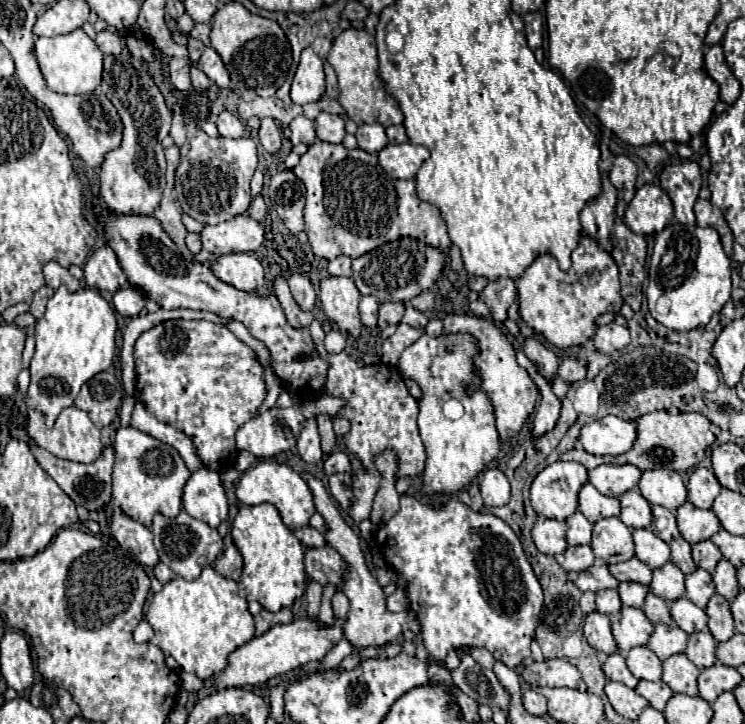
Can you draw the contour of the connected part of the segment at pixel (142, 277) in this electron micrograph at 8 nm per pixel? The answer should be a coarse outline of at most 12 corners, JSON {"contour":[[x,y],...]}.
{"contour":[[90,210],[132,286],[262,340],[286,390],[322,390],[328,362],[276,296],[188,262],[156,216]]}

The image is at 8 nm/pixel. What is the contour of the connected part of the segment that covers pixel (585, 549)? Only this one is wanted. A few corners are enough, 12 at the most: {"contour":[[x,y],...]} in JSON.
{"contour":[[568,546],[562,568],[584,572],[594,564],[590,546]]}

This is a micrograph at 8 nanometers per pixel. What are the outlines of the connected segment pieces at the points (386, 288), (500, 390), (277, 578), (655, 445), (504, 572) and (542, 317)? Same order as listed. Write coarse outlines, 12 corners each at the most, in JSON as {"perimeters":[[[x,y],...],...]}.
{"perimeters":[[[400,238],[352,260],[362,296],[404,302],[428,290],[446,256]],[[444,318],[472,334],[474,372],[494,406],[500,442],[532,414],[538,388],[490,318]],[[272,504],[242,506],[242,598],[278,612],[304,594],[304,546]],[[666,410],[636,420],[612,462],[686,472],[716,440],[708,418]],[[400,496],[376,532],[424,646],[530,656],[542,588],[504,520]],[[582,236],[572,268],[540,254],[516,280],[520,318],[582,346],[622,308],[616,262]]]}

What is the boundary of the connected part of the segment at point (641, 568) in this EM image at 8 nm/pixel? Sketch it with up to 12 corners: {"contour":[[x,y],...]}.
{"contour":[[638,558],[608,566],[620,582],[652,582]]}

